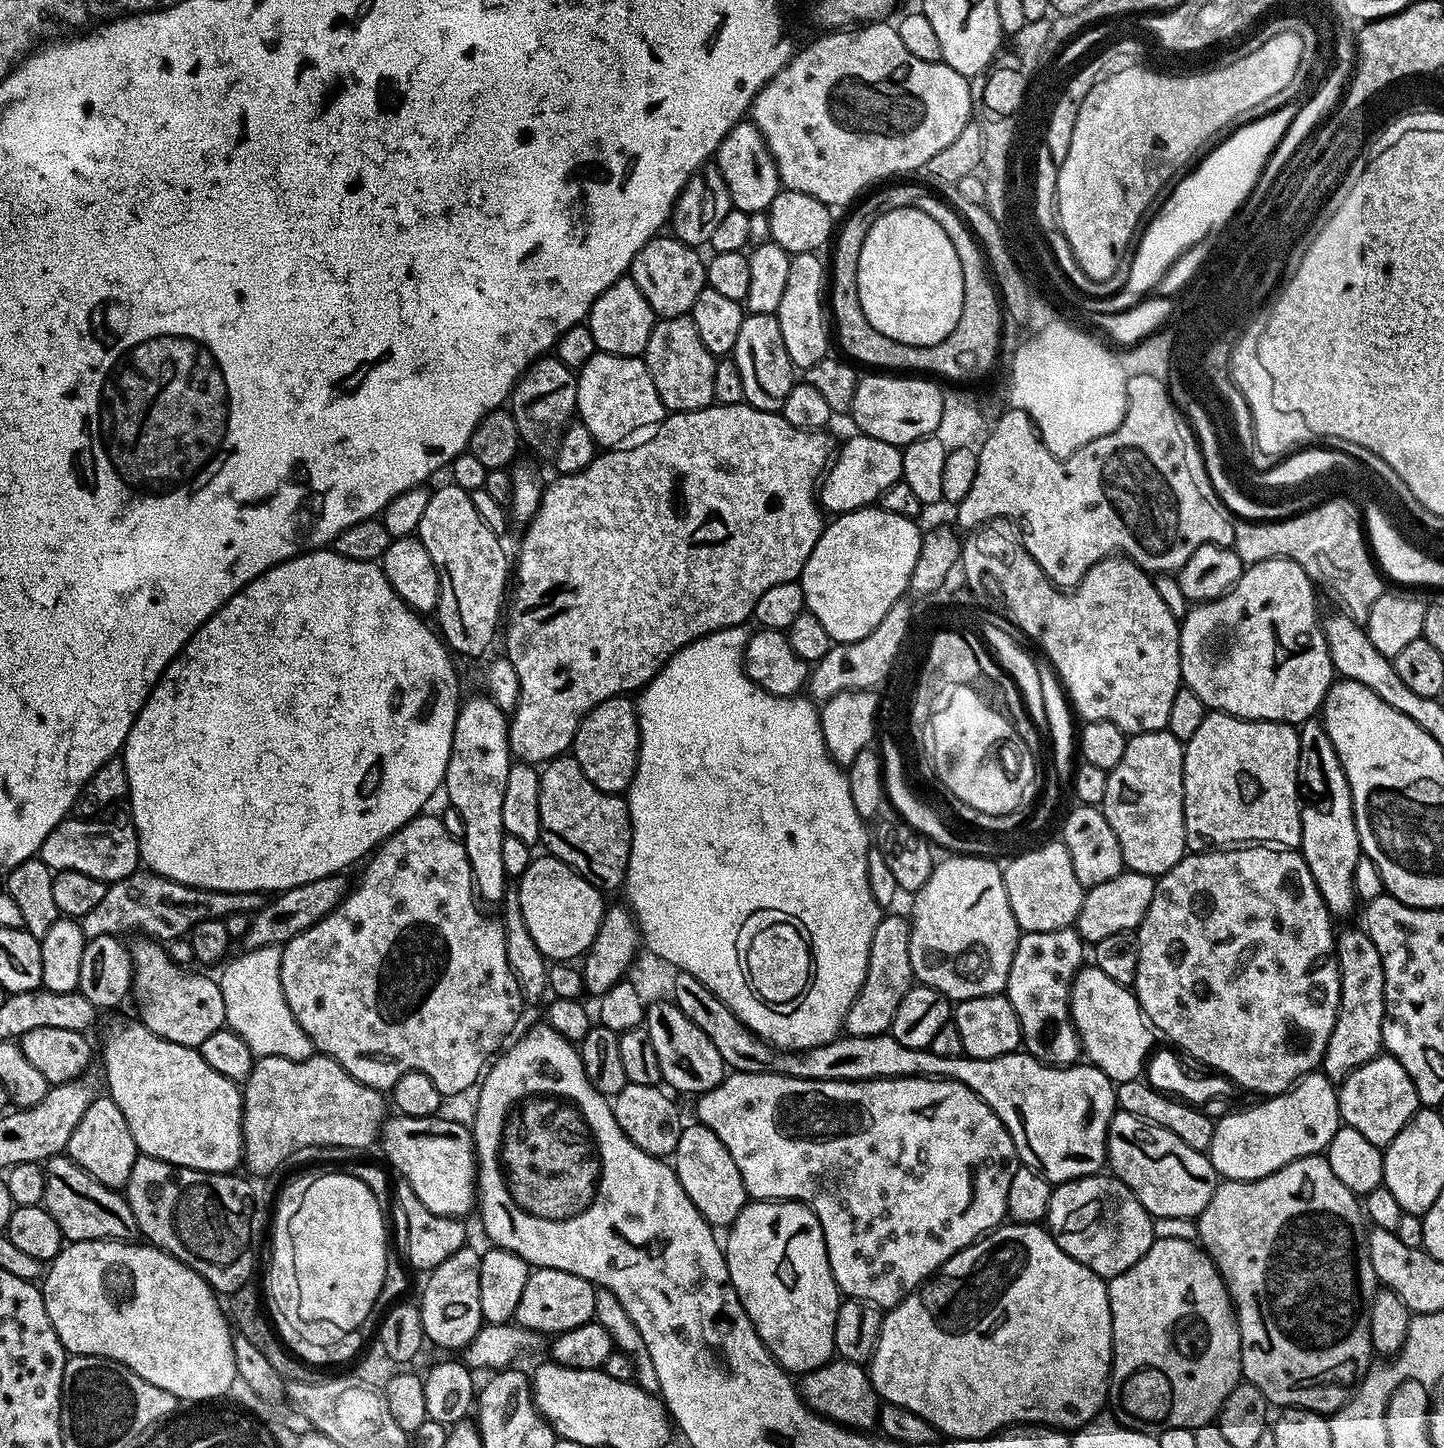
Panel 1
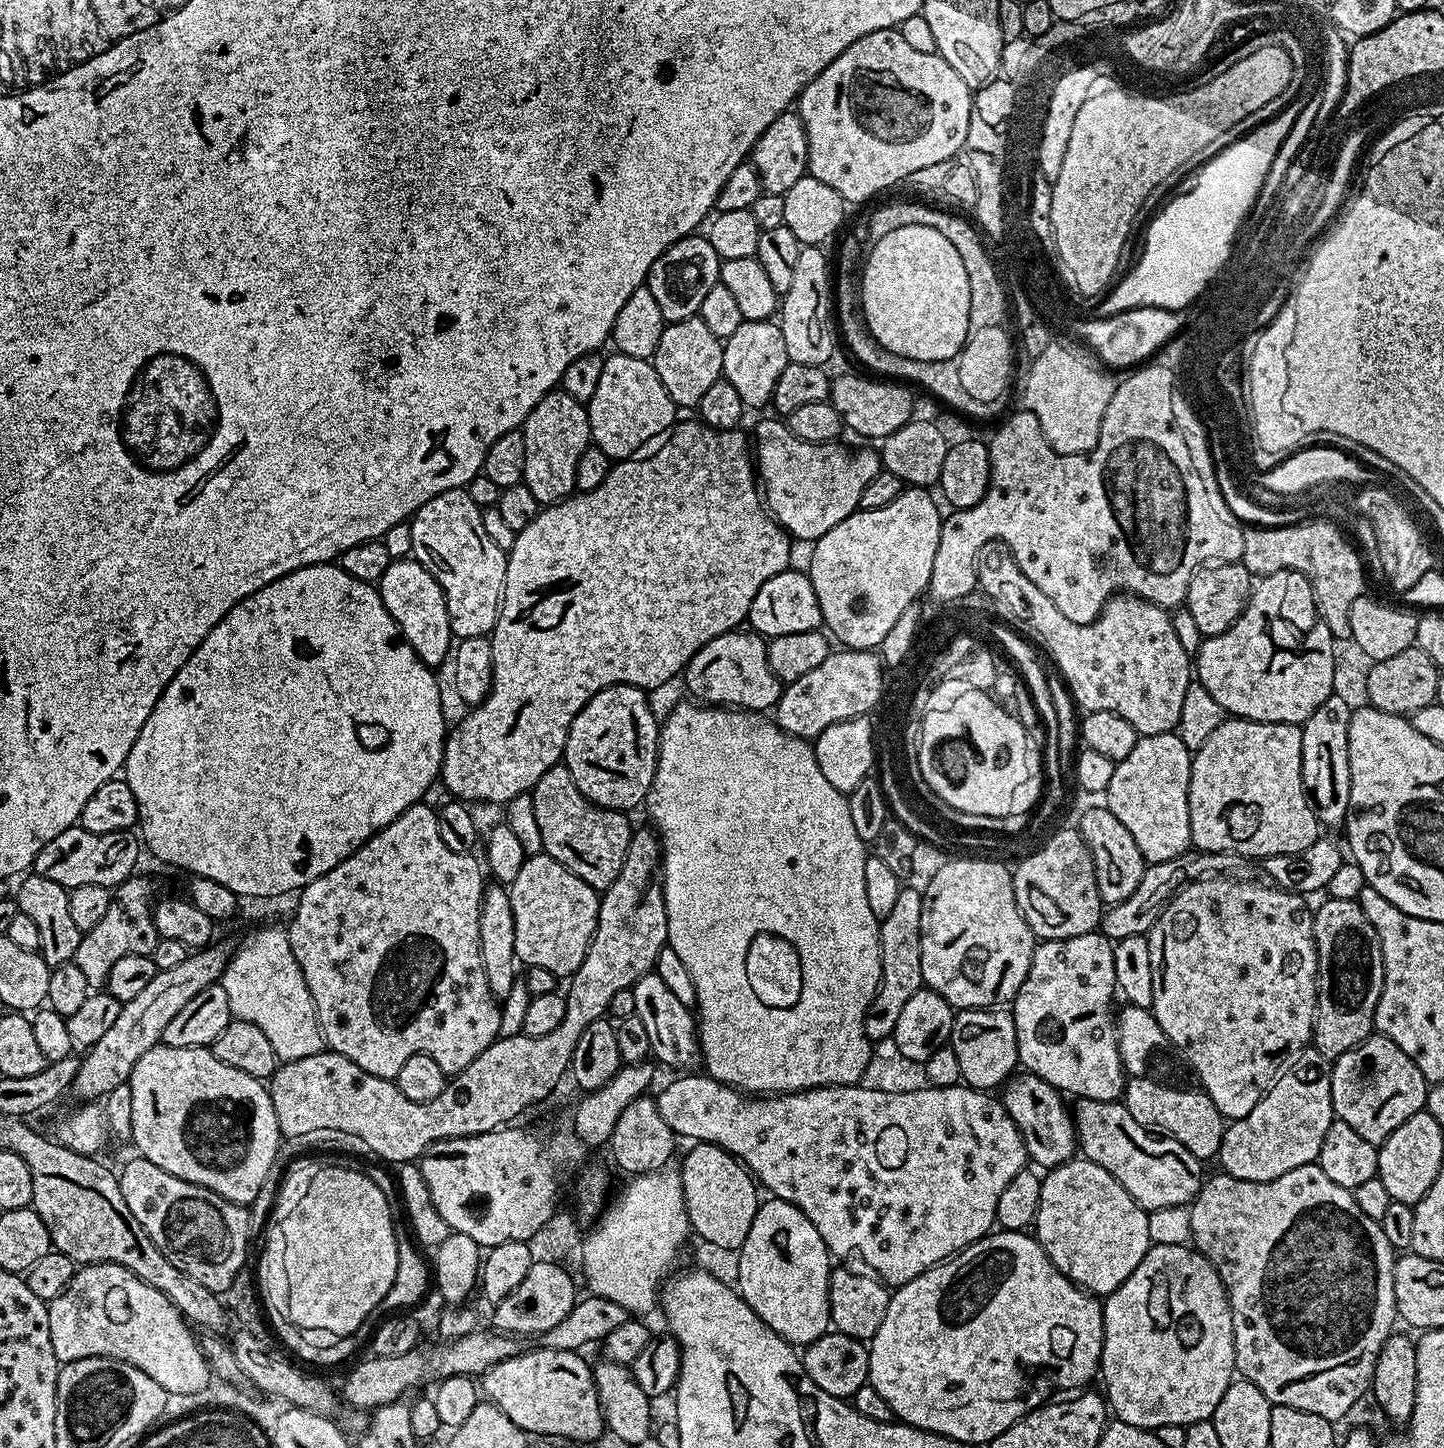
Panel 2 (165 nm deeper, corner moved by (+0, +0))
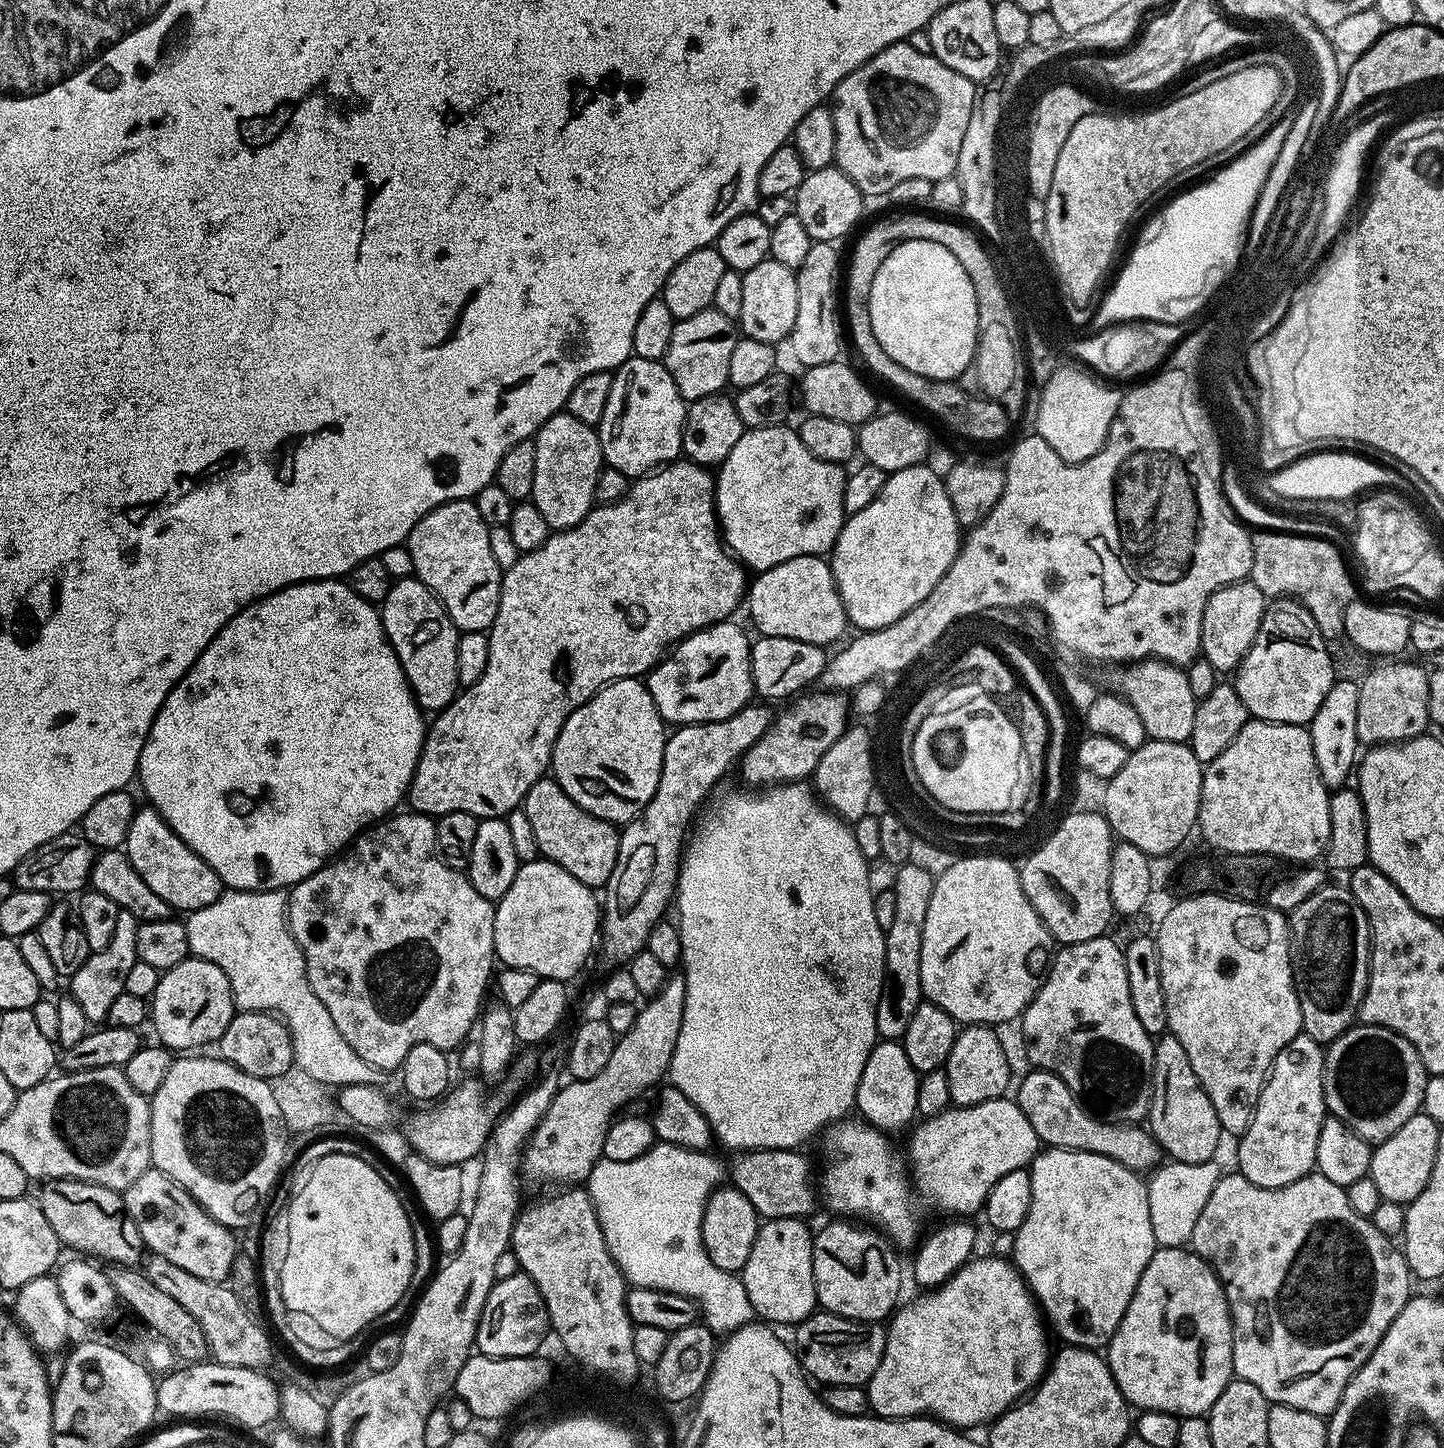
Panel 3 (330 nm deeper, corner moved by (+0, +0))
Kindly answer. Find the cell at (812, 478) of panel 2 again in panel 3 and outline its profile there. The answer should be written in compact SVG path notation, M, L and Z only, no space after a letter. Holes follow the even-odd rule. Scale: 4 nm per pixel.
M783 423L771 424L765 428L749 428L745 430L742 438L738 438L738 443L734 445L734 450L730 450L730 454L724 459L723 464L719 465L718 471L714 476L716 482L716 522L721 537L728 551L744 565L745 569L752 571L753 568L753 573L756 574L770 570L782 562L790 562L790 558L824 556L831 553L846 519L844 507L842 506L842 494L844 493L844 481L846 479L845 469L834 462L826 462L822 458L814 458L814 454L810 454L810 450L806 450L806 446L802 446L802 438L799 431L795 427L788 427L787 423Z

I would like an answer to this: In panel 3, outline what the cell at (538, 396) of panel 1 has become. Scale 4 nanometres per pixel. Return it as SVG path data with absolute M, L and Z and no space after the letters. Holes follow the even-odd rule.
M567 410L554 413L536 431L535 467L531 503L538 506L549 529L563 530L578 526L594 507L596 483L601 468L605 467L600 433L593 425L578 422Z

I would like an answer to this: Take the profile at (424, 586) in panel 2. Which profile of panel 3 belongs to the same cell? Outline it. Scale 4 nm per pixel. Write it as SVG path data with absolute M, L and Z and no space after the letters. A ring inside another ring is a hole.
M409 578L393 583L378 611L384 633L388 635L421 709L428 714L443 712L461 691L456 653L458 629L444 605L419 578Z

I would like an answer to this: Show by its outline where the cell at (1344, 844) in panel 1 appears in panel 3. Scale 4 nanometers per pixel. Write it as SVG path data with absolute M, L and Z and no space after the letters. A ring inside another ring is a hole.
M1337 679L1330 686L1330 694L1322 706L1318 706L1318 714L1314 714L1310 725L1312 741L1314 742L1314 758L1318 762L1318 772L1322 774L1322 782L1329 790L1343 788L1353 779L1354 769L1358 764L1358 741L1356 738L1356 723L1358 722L1358 690L1359 683L1354 679Z

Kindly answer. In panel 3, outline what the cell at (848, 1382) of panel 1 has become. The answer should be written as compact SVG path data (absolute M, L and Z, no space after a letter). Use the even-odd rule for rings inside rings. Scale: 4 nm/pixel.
M823 1310L813 1312L801 1324L795 1325L794 1332L796 1332L794 1351L800 1358L800 1364L813 1381L821 1380L821 1385L824 1386L867 1385L874 1370L878 1370L878 1362L882 1362L888 1337L883 1323L867 1324L861 1320L847 1320Z

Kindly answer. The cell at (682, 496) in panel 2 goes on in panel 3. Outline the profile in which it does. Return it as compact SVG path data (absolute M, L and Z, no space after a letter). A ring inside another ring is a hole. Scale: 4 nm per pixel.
M677 458L637 479L628 492L618 502L593 507L591 512L578 522L578 526L556 530L548 541L538 550L520 555L514 566L503 569L500 577L500 609L491 628L487 629L490 642L490 662L486 674L474 686L463 689L456 699L431 721L427 729L422 754L414 770L414 778L408 787L406 804L413 812L422 812L425 816L439 818L448 812L464 811L479 818L504 818L508 813L521 807L524 795L534 786L534 782L545 779L552 763L554 742L566 722L566 718L578 706L611 680L621 680L627 676L643 677L652 671L673 646L690 634L712 624L723 624L736 607L741 607L746 596L746 569L731 552L728 551L716 522L716 482L713 473L701 464L693 464L687 458Z

